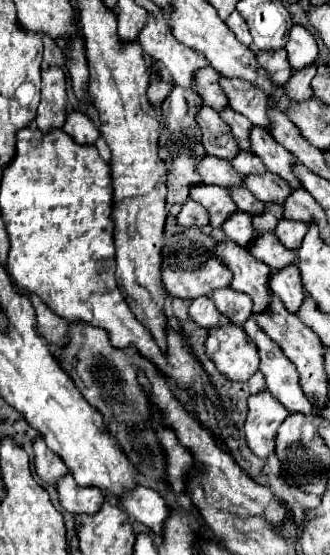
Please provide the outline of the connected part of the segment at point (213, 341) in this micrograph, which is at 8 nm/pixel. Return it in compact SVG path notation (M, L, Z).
M227 324L211 328L207 336L207 356L215 362L217 370L235 382L249 380L259 366L257 346L241 326Z

